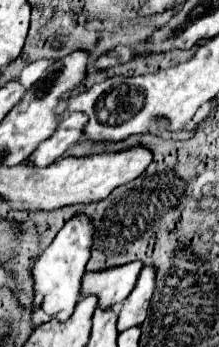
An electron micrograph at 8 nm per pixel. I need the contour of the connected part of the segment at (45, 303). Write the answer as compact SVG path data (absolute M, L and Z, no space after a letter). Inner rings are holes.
M78 214L64 224L64 228L54 238L54 242L32 264L32 270L30 270L34 280L34 300L32 300L32 318L30 318L32 328L38 328L50 320L62 322L72 316L74 306L78 302L84 268L90 258L92 234L94 234L92 222L86 216Z

